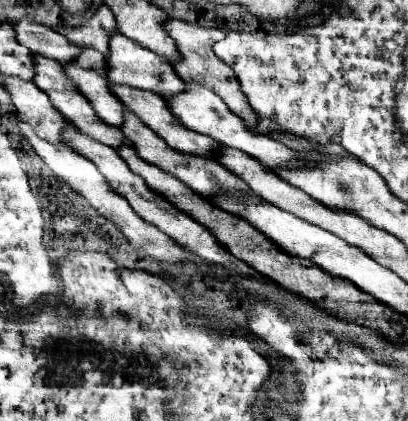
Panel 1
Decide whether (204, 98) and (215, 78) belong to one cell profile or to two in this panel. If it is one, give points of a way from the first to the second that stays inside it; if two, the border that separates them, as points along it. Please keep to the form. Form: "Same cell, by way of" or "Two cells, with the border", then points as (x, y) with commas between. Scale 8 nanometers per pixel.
Two cells, with the border (186, 83), (196, 82), (213, 89), (213, 92), (216, 92), (217, 96), (220, 96), (221, 100), (224, 100), (225, 104), (239, 118)

